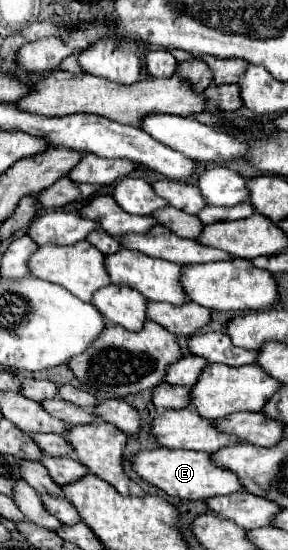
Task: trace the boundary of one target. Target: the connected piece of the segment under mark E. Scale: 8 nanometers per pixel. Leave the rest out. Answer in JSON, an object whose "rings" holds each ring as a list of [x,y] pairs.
{"rings":[[[158,447],[150,451],[140,451],[132,457],[132,469],[150,485],[162,489],[164,493],[180,499],[192,499],[192,501],[202,501],[206,497],[214,495],[230,495],[234,491],[240,491],[238,479],[230,475],[228,471],[222,471],[220,467],[214,467],[210,463],[210,455],[204,452],[168,449]]]}

